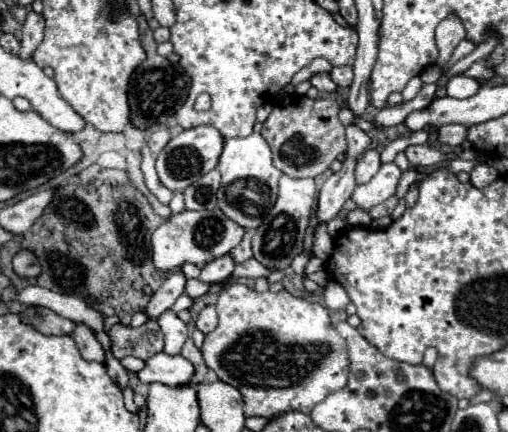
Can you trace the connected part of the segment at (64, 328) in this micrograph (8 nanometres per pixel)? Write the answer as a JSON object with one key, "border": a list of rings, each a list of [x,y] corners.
{"border":[[[43,306],[25,308],[21,312],[21,322],[33,326],[37,332],[41,332],[45,336],[65,336],[65,334],[73,334],[73,330],[75,330],[73,320],[67,320]]]}

